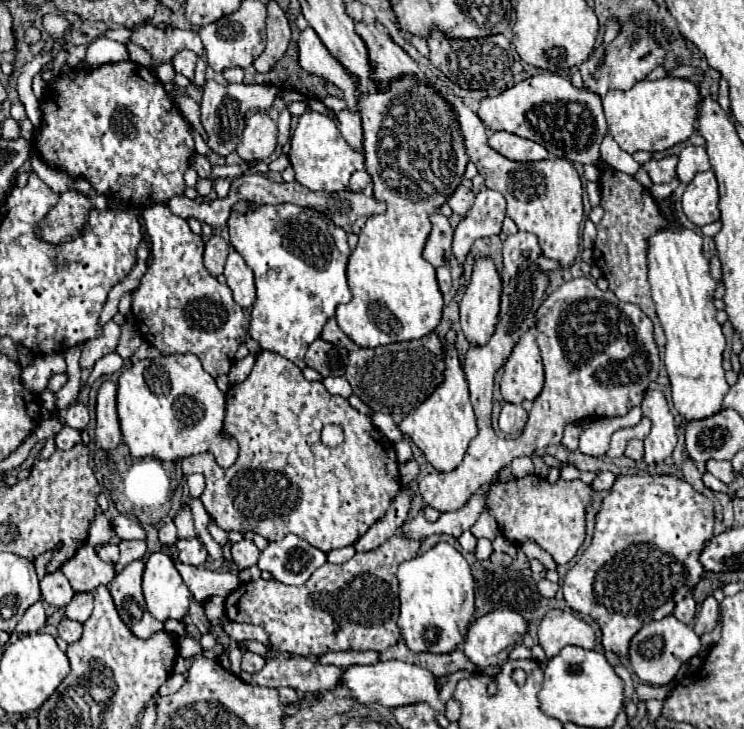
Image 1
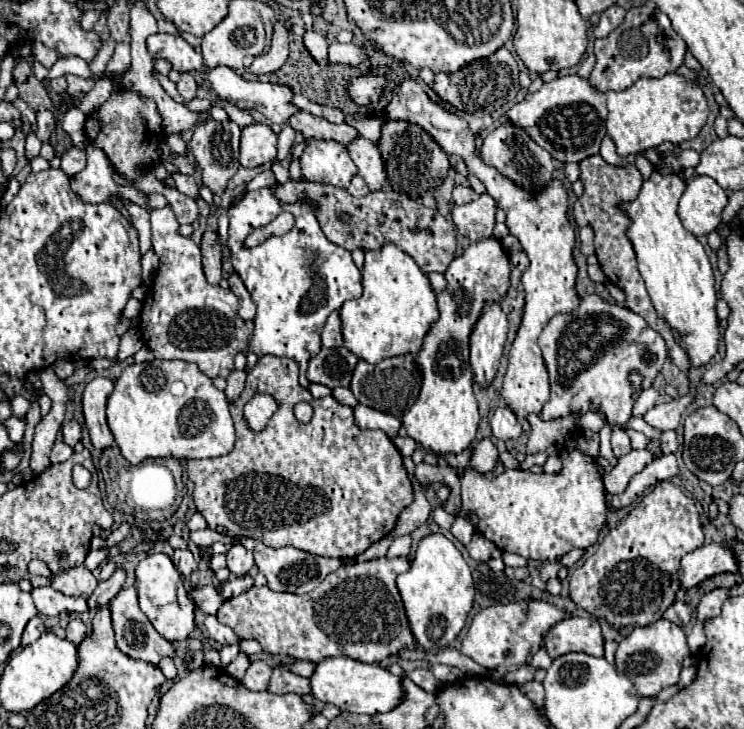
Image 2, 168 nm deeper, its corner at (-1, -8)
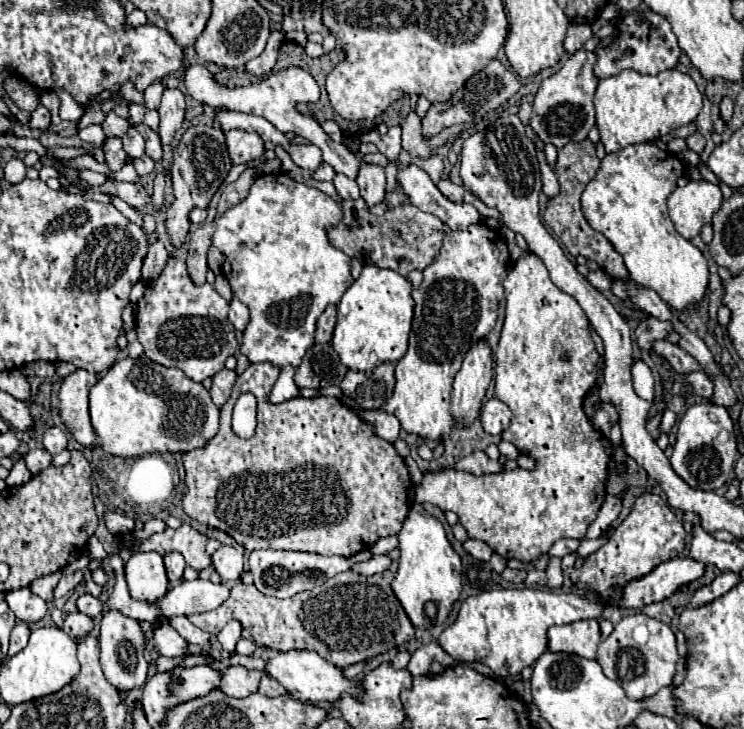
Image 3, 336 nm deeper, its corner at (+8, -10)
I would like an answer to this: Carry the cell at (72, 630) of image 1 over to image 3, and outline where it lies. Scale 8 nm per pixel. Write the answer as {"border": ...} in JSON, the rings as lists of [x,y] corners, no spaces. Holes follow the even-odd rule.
{"border":[[[72,612],[72,614],[68,614],[66,620],[64,620],[64,626],[62,626],[62,630],[64,630],[70,638],[76,638],[76,640],[84,638],[86,634],[90,634],[92,628],[94,628],[92,620],[90,620],[88,616],[80,614],[80,612]]]}

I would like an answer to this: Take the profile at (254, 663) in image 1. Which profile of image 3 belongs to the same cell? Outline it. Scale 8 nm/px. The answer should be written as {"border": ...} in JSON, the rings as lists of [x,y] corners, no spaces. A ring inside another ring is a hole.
{"border":[[[232,666],[224,672],[222,682],[220,682],[220,690],[228,696],[234,696],[234,698],[246,698],[248,694],[258,690],[260,678],[262,678],[262,672],[258,672],[258,670]]]}

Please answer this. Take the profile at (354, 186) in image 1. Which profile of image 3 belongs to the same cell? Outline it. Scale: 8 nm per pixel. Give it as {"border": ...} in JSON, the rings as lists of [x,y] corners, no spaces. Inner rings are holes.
{"border":[[[336,174],[336,178],[334,178],[332,182],[334,182],[340,198],[344,198],[344,200],[346,200],[346,198],[360,198],[360,194],[358,194],[358,184],[356,184],[352,178],[348,178],[348,176],[344,176],[344,174]]]}

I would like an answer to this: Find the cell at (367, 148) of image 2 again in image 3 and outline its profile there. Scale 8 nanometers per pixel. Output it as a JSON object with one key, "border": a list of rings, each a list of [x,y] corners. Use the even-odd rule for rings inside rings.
{"border":[[[362,164],[356,176],[356,182],[360,186],[360,196],[366,200],[368,206],[374,206],[384,200],[386,194],[386,174],[384,168],[378,164]]]}

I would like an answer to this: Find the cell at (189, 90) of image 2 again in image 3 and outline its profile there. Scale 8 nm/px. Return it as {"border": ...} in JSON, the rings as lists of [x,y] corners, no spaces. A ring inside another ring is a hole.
{"border":[[[166,88],[162,96],[162,104],[158,106],[158,112],[160,112],[160,132],[158,134],[160,134],[162,146],[170,144],[176,130],[182,126],[184,110],[186,110],[186,104],[184,104],[182,90]]]}

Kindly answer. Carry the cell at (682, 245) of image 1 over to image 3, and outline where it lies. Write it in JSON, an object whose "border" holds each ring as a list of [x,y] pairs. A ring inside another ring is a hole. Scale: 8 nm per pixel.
{"border":[[[650,144],[628,146],[620,152],[608,154],[602,160],[596,178],[586,186],[582,194],[582,210],[590,226],[602,232],[612,242],[616,252],[622,254],[630,278],[636,286],[654,290],[672,310],[688,312],[688,310],[698,310],[698,306],[702,304],[709,284],[709,270],[702,252],[690,240],[682,238],[676,232],[672,220],[668,218],[666,200],[676,190],[676,180],[682,174],[684,174],[684,164],[674,152],[664,152],[658,146],[650,146]]]}

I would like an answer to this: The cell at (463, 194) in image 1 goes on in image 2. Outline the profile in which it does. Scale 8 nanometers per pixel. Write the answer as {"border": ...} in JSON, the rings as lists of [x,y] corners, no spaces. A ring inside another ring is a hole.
{"border":[[[455,186],[453,190],[453,200],[457,204],[467,204],[473,200],[473,190],[469,186]]]}

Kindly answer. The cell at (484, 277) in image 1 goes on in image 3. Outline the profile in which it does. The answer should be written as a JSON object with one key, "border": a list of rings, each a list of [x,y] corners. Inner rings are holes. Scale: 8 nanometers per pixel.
{"border":[[[482,338],[466,352],[462,368],[454,378],[452,416],[458,422],[468,426],[478,418],[492,376],[492,350],[488,340]]]}

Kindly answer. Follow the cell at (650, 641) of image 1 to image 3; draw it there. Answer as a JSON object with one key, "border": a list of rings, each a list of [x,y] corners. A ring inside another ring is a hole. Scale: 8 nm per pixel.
{"border":[[[646,614],[626,616],[616,624],[614,632],[600,642],[596,660],[608,678],[618,680],[622,684],[630,700],[644,700],[648,696],[654,696],[660,688],[672,684],[676,674],[676,662],[678,662],[676,636],[664,622],[654,620]],[[638,628],[646,628],[648,632],[646,640],[636,638]]]}

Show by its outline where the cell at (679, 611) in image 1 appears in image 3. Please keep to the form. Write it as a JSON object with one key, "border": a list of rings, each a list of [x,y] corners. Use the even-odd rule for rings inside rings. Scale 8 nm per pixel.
{"border":[[[667,599],[662,602],[656,602],[656,604],[648,604],[642,612],[648,614],[650,618],[656,618],[656,620],[664,622],[664,624],[670,624],[675,615],[675,609]]]}

